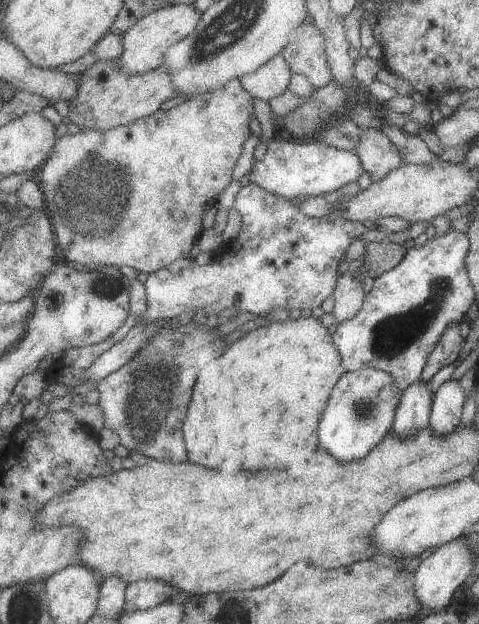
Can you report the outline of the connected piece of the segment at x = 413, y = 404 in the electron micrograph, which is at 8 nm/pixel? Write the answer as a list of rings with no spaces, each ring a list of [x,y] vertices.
[[[418,380],[404,390],[396,407],[392,433],[406,439],[429,427],[434,397],[430,385],[425,381]]]

